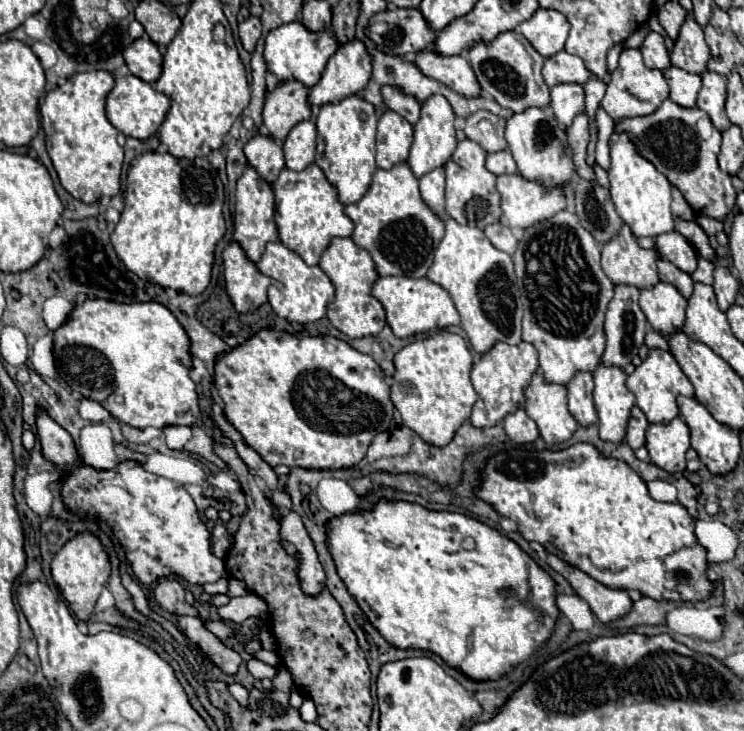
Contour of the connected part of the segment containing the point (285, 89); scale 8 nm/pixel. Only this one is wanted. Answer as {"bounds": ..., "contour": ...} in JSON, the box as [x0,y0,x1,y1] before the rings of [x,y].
{"bounds":[262,80,312,140],"contour":[[[288,80],[278,84],[266,96],[262,116],[270,136],[284,140],[294,124],[308,120],[312,116],[308,94],[310,94],[308,86],[304,86],[298,80]]]}

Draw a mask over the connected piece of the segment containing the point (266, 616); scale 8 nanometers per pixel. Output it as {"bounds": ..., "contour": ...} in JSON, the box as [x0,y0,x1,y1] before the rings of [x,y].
{"bounds":[218,592,270,624],"contour":[[[248,592],[246,596],[240,598],[230,598],[230,602],[226,606],[218,608],[218,616],[222,620],[240,624],[250,616],[262,618],[264,622],[270,622],[270,612],[268,612],[268,604],[254,592]]]}

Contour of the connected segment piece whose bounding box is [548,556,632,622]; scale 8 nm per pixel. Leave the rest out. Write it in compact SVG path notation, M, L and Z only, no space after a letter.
M548 556L548 564L570 582L578 596L582 596L588 602L590 610L600 622L612 622L632 608L632 600L626 590L608 588L602 582L588 576L586 572L566 564L564 560L558 560L558 556Z

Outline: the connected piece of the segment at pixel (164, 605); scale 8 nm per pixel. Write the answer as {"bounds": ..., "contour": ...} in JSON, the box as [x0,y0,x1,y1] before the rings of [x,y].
{"bounds":[154,578,198,616],"contour":[[[166,578],[166,580],[160,580],[154,588],[154,598],[156,602],[160,604],[162,610],[166,610],[168,614],[172,616],[180,616],[180,614],[186,614],[186,616],[198,616],[196,608],[186,604],[184,600],[184,594],[186,590],[180,586],[178,580],[172,580],[172,578]]]}

